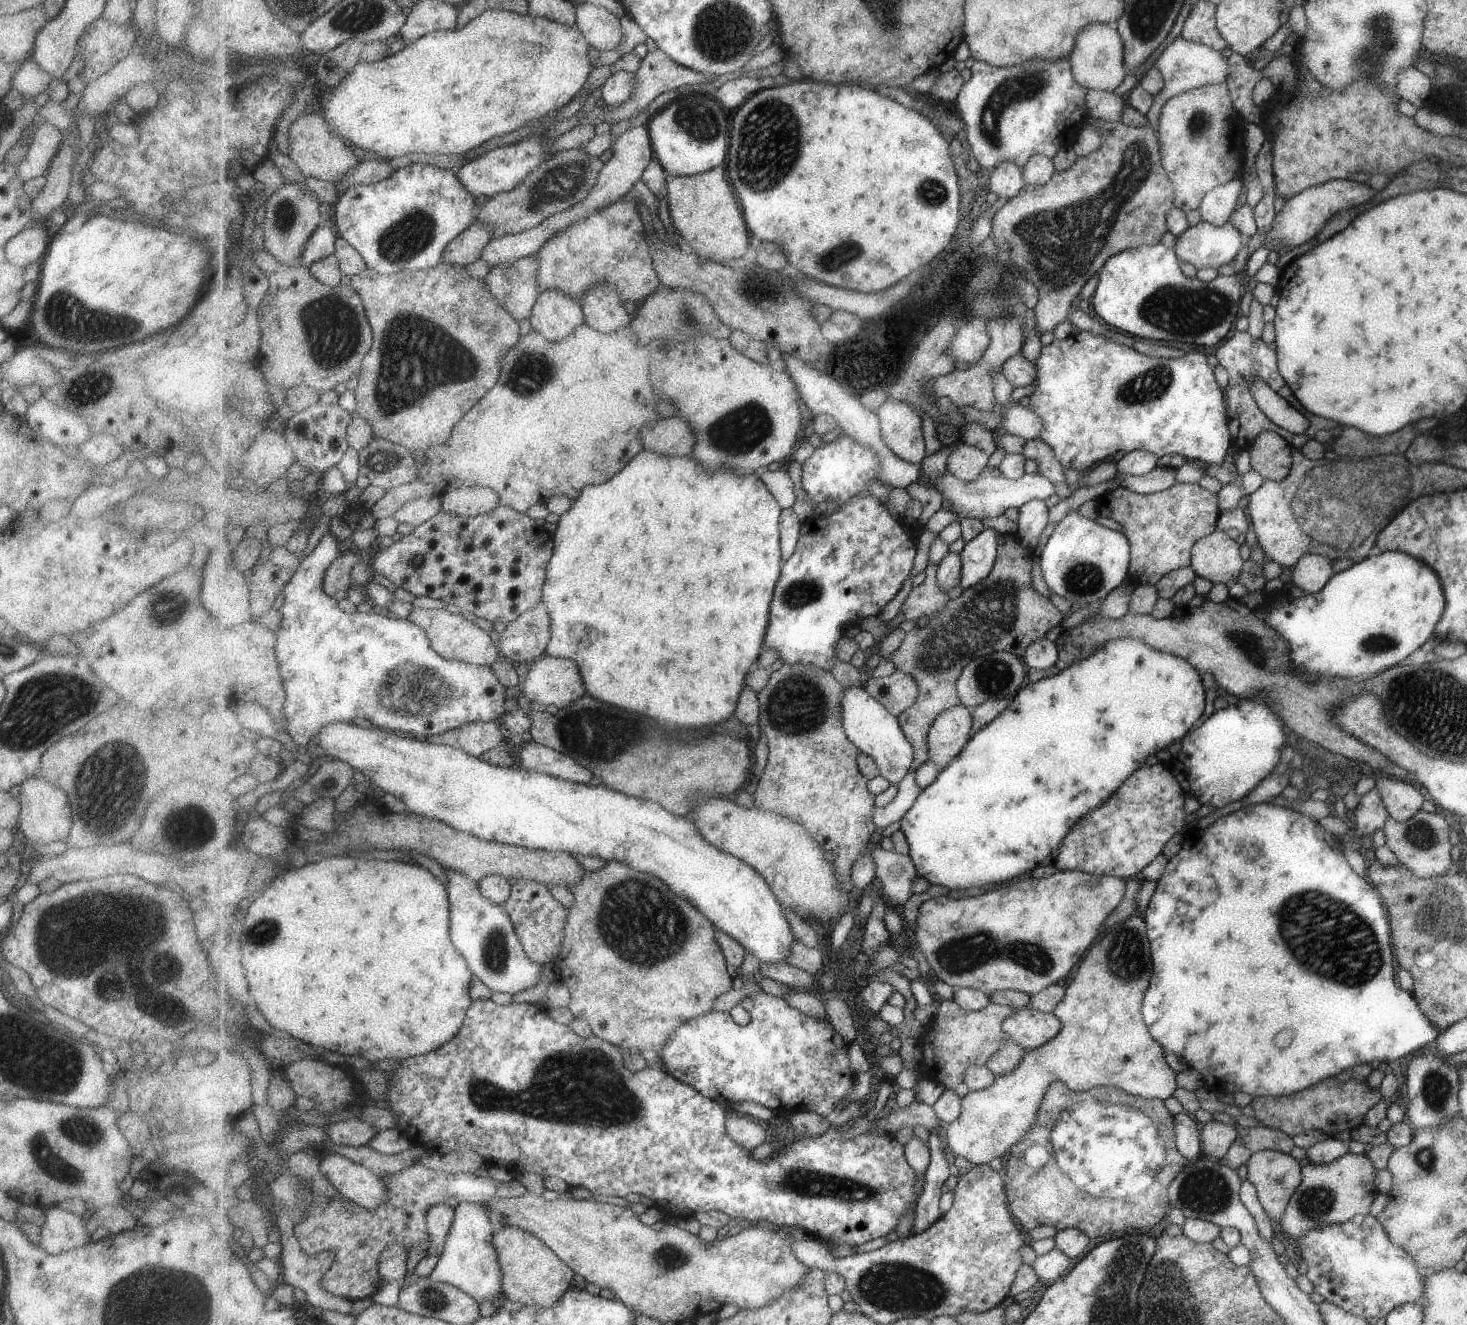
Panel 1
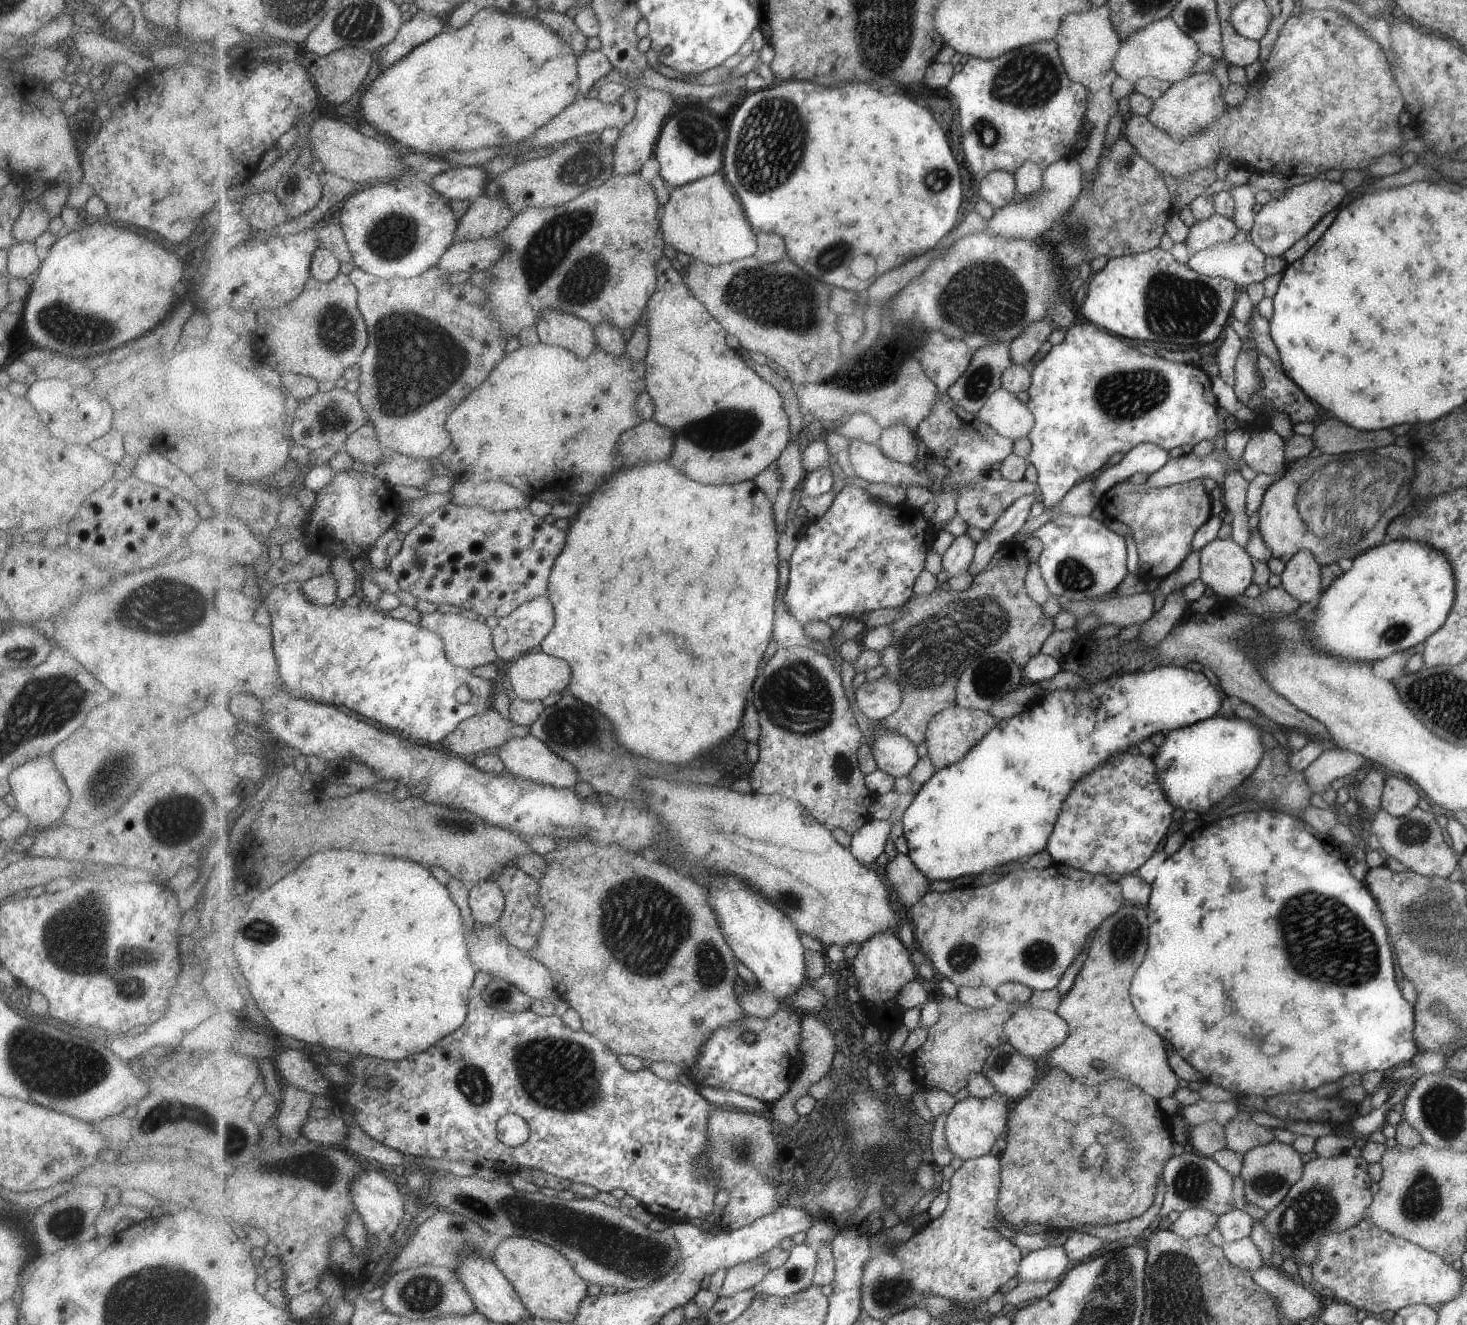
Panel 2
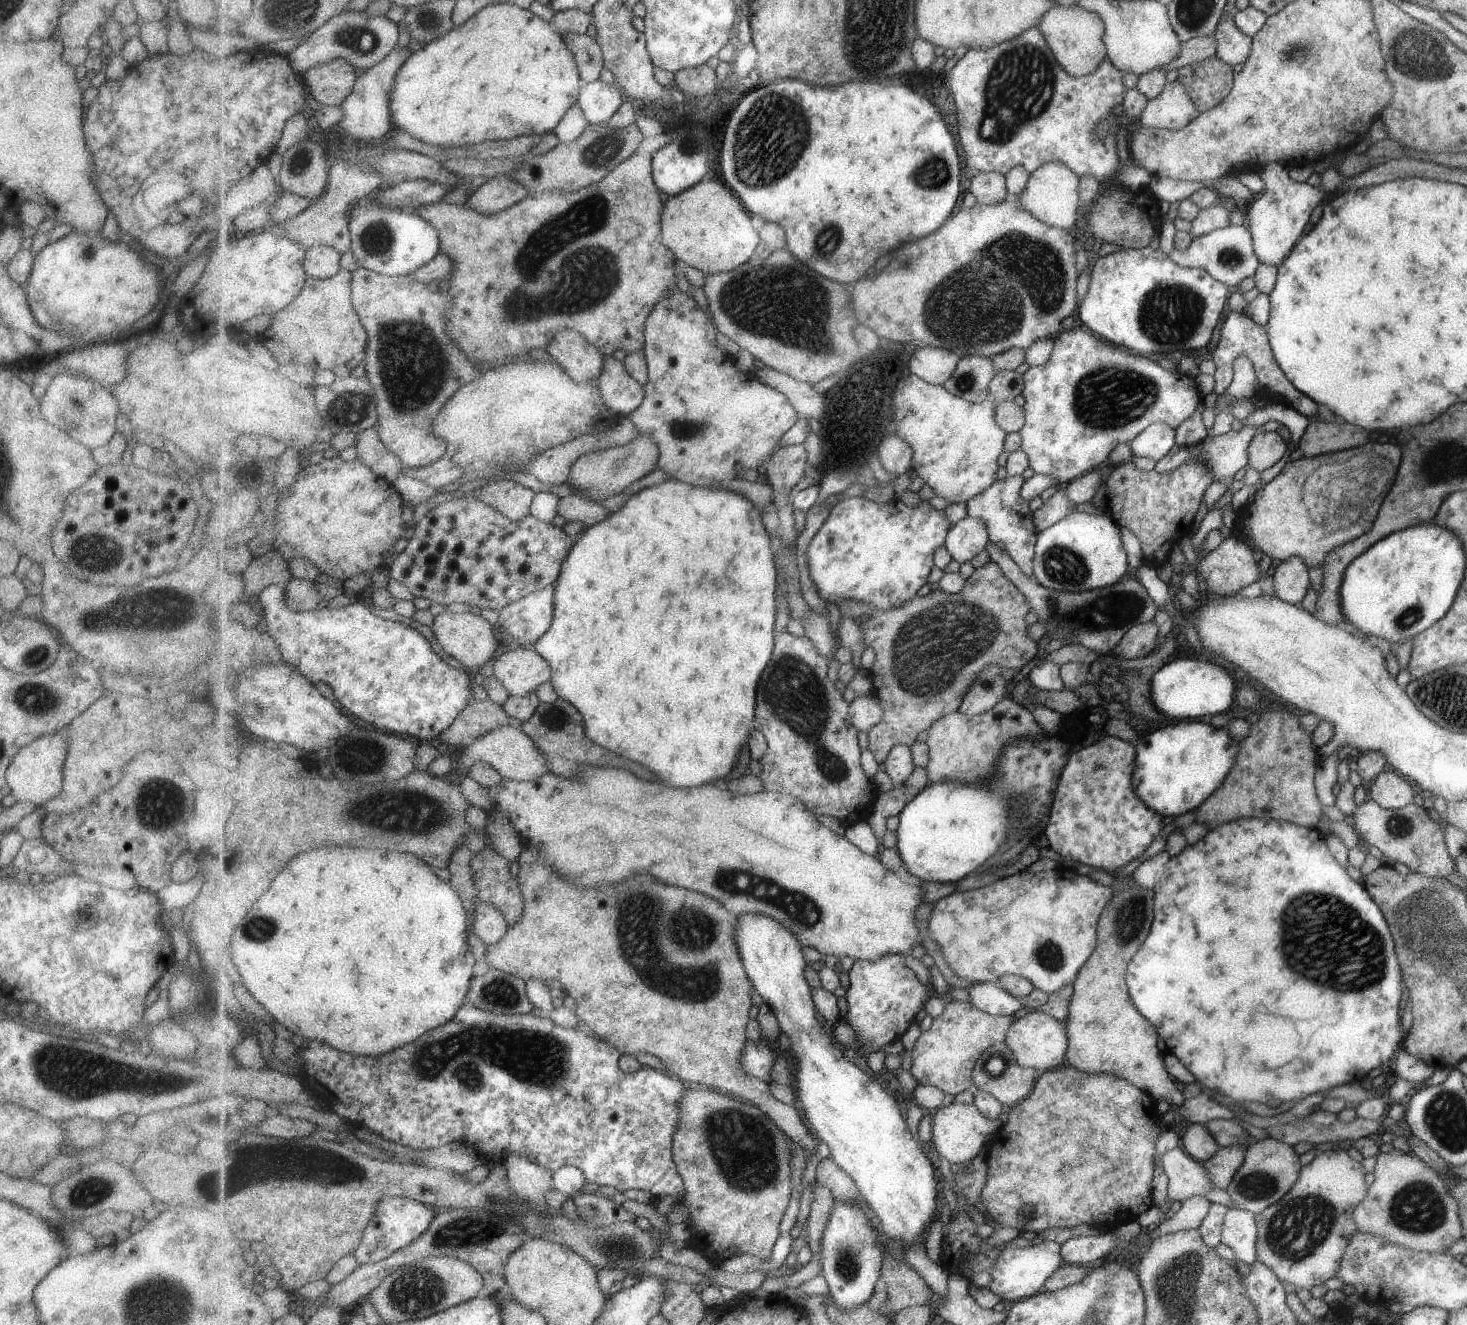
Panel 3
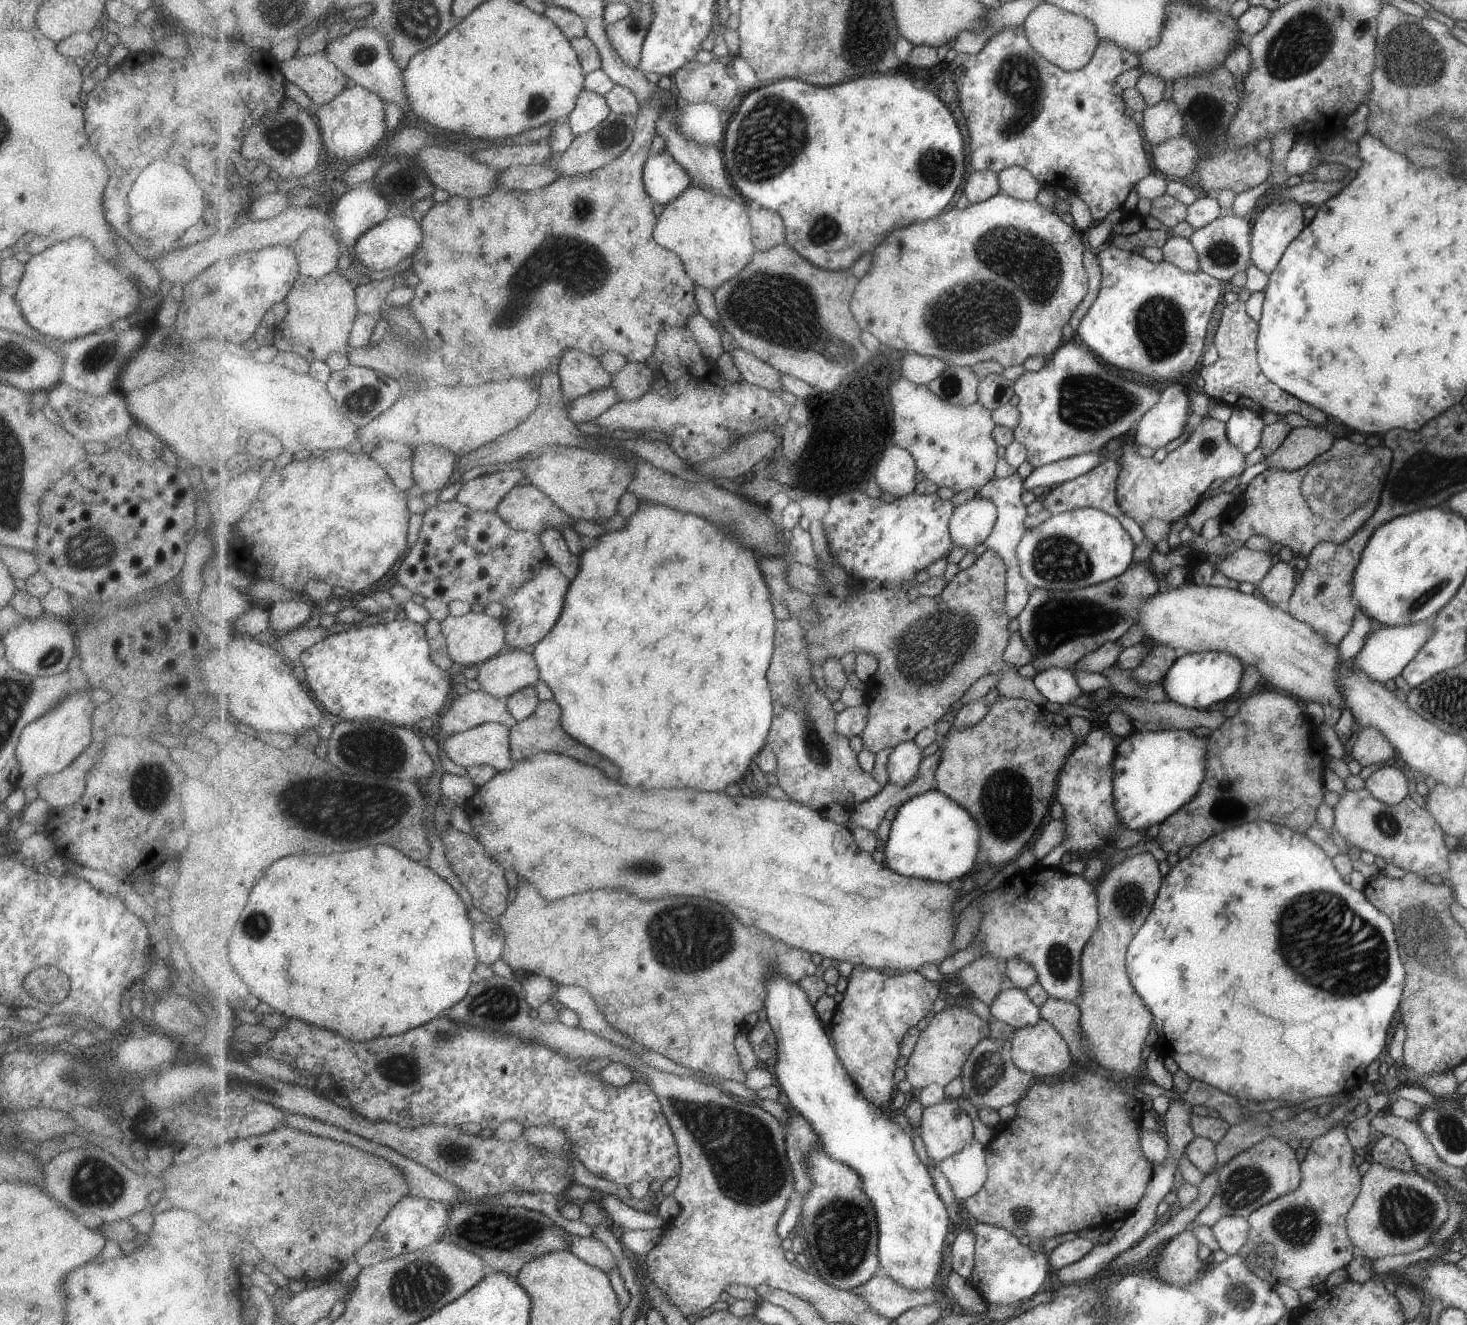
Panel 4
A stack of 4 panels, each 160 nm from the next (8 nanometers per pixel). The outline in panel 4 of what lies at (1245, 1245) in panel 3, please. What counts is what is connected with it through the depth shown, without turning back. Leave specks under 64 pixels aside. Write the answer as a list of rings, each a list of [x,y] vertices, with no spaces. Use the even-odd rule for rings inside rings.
[[[1224,1216],[1210,1226],[1211,1232],[1227,1255],[1237,1255],[1237,1251],[1245,1244],[1248,1235],[1246,1217]]]

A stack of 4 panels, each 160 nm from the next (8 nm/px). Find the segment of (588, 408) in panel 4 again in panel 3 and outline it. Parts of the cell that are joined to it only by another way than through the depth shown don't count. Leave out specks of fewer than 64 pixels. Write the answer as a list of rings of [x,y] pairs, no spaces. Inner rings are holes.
[[[607,355],[600,374],[604,403],[620,416],[630,417],[645,400],[645,387],[629,374],[624,361]]]

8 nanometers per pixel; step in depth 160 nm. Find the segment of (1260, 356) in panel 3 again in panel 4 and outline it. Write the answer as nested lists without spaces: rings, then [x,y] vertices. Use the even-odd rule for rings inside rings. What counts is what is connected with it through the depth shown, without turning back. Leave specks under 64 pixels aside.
[[[1234,301],[1226,304],[1221,312],[1217,331],[1214,335],[1214,346],[1218,352],[1217,359],[1209,366],[1202,366],[1199,376],[1204,380],[1202,387],[1205,396],[1219,404],[1232,406],[1235,409],[1247,409],[1260,414],[1264,411],[1283,416],[1295,413],[1308,420],[1311,425],[1323,426],[1325,414],[1317,412],[1308,404],[1303,404],[1294,396],[1287,394],[1275,384],[1270,383],[1260,371],[1256,359],[1256,338],[1258,324],[1247,316],[1244,302]]]

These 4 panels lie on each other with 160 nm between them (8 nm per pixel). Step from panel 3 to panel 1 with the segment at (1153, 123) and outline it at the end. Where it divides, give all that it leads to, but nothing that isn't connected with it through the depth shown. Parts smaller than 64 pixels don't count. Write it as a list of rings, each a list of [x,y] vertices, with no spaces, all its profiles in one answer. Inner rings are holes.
[[[1225,82],[1201,85],[1173,95],[1165,102],[1157,122],[1158,139],[1160,140],[1161,164],[1164,165],[1164,171],[1168,172],[1172,179],[1175,192],[1173,206],[1175,208],[1180,208],[1184,213],[1198,208],[1203,196],[1212,188],[1240,178],[1244,162],[1242,134],[1245,123],[1245,120],[1231,105],[1231,98]]]

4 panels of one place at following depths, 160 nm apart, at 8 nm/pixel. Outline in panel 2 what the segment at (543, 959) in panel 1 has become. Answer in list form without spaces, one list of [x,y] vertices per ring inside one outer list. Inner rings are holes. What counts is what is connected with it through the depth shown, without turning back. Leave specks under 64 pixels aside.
[[[515,866],[504,867],[495,878],[506,896],[506,910],[497,924],[513,946],[524,951],[537,948],[546,917],[546,910],[540,903],[539,880]]]

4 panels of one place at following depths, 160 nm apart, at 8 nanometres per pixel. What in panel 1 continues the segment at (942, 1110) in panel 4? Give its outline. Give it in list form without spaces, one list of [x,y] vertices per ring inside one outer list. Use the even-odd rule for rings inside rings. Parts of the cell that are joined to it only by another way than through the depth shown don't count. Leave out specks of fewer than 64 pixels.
[[[1136,913],[1109,928],[1109,932],[1093,944],[1073,976],[1065,983],[1064,995],[1052,1010],[1062,1024],[1061,1030],[1047,1043],[1024,1051],[1019,1066],[1013,1072],[997,1075],[991,1086],[980,1091],[970,1091],[962,1097],[962,1113],[949,1124],[944,1133],[949,1151],[955,1156],[963,1156],[974,1165],[985,1165],[993,1158],[1005,1156],[1033,1126],[1036,1110],[1045,1091],[1049,1084],[1057,1081],[1061,1081],[1073,1092],[1087,1091],[1101,1085],[1115,1087],[1143,1099],[1165,1100],[1172,1096],[1175,1090],[1172,1068],[1165,1064],[1161,1045],[1149,1036],[1139,1016],[1141,996],[1151,976],[1147,938],[1147,925],[1142,915]]]

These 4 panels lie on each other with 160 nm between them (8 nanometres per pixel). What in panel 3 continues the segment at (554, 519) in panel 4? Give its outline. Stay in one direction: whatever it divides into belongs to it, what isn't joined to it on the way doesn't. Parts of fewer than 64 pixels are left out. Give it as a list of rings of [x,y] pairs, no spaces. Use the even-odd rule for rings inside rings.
[[[501,478],[501,480],[481,485],[478,500],[497,509],[511,520],[524,519],[531,513],[532,502],[536,495],[531,488],[526,488],[512,478]]]

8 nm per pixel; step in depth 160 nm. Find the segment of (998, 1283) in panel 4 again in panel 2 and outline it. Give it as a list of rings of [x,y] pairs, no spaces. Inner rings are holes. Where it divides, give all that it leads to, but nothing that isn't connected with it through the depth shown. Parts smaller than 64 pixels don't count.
[[[1045,1247],[1021,1257],[1016,1277],[1018,1282],[1053,1280],[1067,1272],[1070,1264],[1062,1247]]]

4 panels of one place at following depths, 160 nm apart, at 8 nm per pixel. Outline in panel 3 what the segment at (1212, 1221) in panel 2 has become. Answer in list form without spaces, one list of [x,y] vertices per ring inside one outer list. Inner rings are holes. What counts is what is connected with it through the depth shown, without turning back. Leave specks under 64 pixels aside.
[[[1193,1195],[1180,1202],[1175,1214],[1166,1217],[1153,1226],[1153,1232],[1149,1232],[1149,1238],[1157,1238],[1159,1234],[1176,1233],[1182,1230],[1197,1229],[1199,1223],[1207,1214],[1210,1202],[1205,1197]]]

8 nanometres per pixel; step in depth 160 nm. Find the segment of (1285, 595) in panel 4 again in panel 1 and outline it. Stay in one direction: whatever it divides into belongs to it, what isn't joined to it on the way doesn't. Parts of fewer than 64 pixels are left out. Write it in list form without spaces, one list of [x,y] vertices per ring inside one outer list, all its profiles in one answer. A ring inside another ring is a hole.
[[[1305,553],[1291,568],[1291,582],[1305,593],[1316,593],[1332,578],[1331,562],[1323,555]]]

